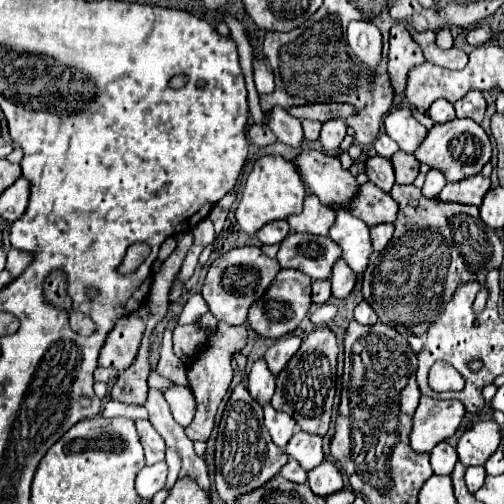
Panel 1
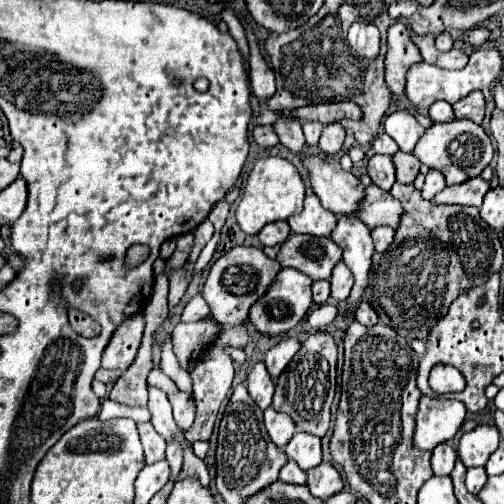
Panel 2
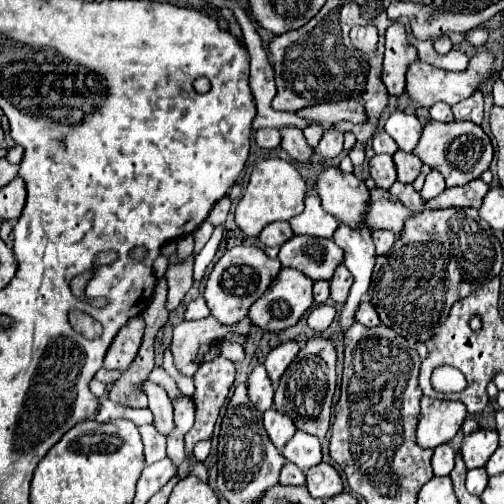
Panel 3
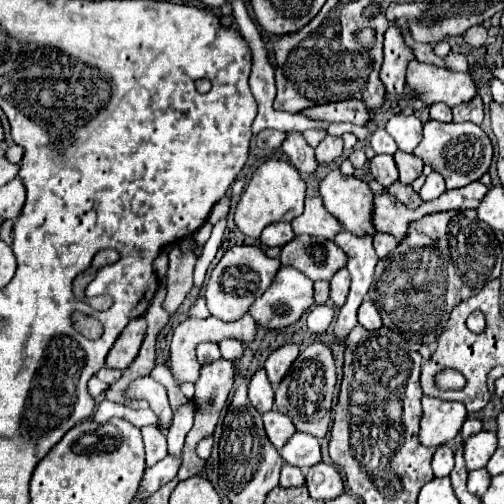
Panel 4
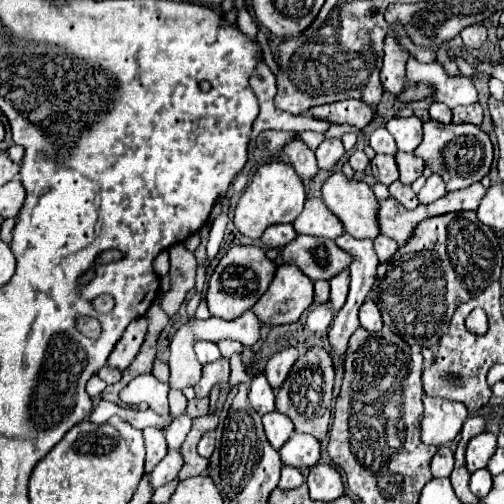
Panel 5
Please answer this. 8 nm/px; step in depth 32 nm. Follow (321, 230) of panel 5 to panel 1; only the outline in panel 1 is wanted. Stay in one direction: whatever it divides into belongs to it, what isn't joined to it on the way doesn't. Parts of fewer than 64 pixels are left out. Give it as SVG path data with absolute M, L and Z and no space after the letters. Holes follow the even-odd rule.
M308 194L304 200L304 210L298 216L288 216L288 224L292 232L308 232L308 234L328 234L328 228L334 222L336 212L332 208L326 208L316 200L314 194Z

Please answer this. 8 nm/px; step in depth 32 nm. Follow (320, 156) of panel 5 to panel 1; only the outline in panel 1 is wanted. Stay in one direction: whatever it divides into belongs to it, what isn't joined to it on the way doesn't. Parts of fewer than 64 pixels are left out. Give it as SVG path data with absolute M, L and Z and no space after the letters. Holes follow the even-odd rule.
M344 118L324 122L322 130L320 130L320 144L324 146L324 150L338 148L340 142L342 142L342 138L346 136L346 130L348 130L348 124L346 124Z

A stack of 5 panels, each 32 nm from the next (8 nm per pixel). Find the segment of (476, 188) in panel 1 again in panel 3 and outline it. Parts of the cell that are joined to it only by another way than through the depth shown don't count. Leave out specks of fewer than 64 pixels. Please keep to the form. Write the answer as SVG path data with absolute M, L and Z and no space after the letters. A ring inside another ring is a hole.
M476 178L460 188L446 188L440 196L436 196L432 202L428 202L428 206L430 208L448 208L448 206L478 208L488 190L490 190L490 186L486 182L482 182L480 178Z

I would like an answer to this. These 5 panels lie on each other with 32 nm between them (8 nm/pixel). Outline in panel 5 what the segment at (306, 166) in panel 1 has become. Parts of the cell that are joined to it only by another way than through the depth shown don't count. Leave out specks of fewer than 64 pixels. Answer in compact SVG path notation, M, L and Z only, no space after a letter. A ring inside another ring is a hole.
M334 170L328 176L328 180L322 184L322 200L326 208L344 224L344 230L352 234L354 238L372 238L374 240L380 234L378 222L376 222L376 210L378 210L376 196L366 182L346 178L340 170Z

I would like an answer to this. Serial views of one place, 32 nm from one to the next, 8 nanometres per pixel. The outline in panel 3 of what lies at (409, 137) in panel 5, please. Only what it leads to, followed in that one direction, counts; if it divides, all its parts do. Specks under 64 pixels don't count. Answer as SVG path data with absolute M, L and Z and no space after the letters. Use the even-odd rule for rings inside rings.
M400 110L386 120L386 132L396 140L398 148L404 152L412 152L416 148L422 130L424 128L414 114L406 114Z

